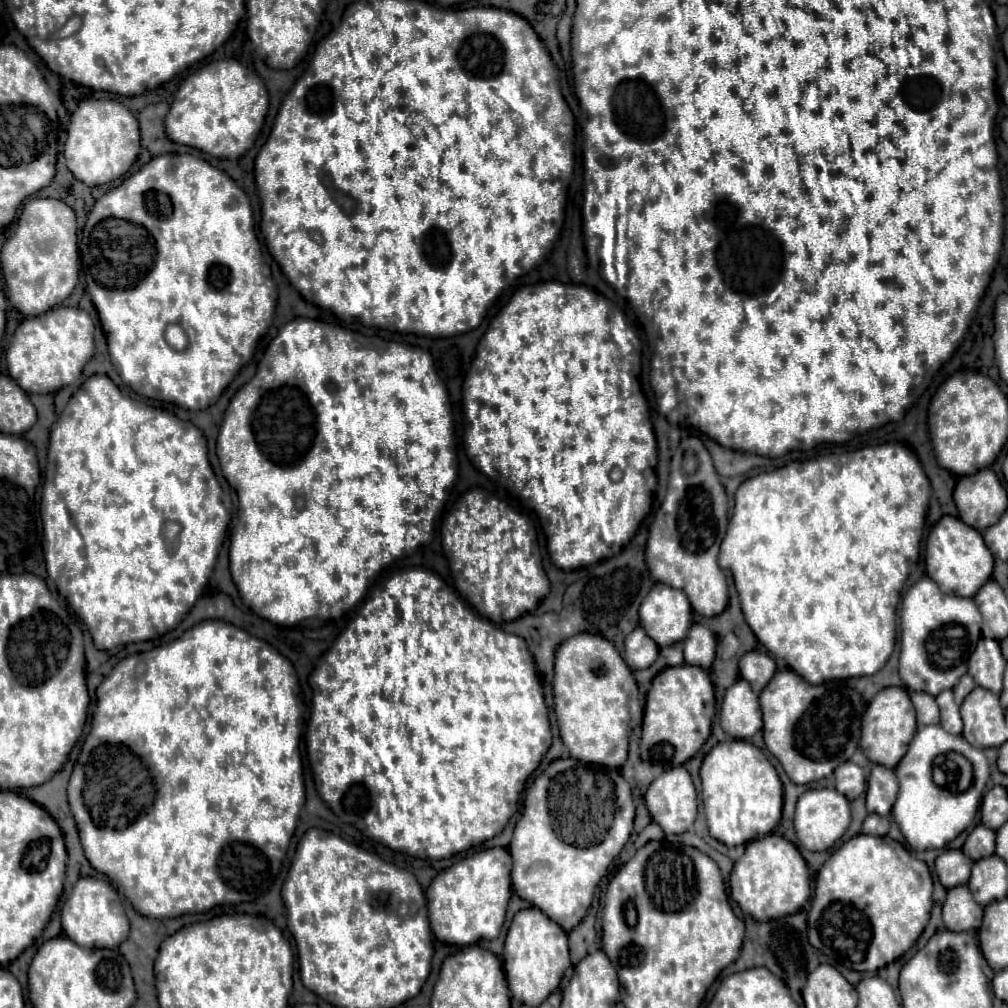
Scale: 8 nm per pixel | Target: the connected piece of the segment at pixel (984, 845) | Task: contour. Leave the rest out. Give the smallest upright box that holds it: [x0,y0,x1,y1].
[963,824,995,860]

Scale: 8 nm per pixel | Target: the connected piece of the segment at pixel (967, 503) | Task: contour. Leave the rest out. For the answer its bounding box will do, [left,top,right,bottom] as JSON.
[953,468,1007,532]

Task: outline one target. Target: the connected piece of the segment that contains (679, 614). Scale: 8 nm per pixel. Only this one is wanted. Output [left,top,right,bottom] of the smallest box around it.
[641,584,691,648]

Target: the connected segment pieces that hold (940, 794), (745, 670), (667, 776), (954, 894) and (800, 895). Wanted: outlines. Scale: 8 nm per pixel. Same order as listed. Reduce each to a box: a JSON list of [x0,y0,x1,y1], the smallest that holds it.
[[891,724,989,851],[739,650,775,694],[645,766,697,834],[943,886,983,930],[731,834,811,920]]

